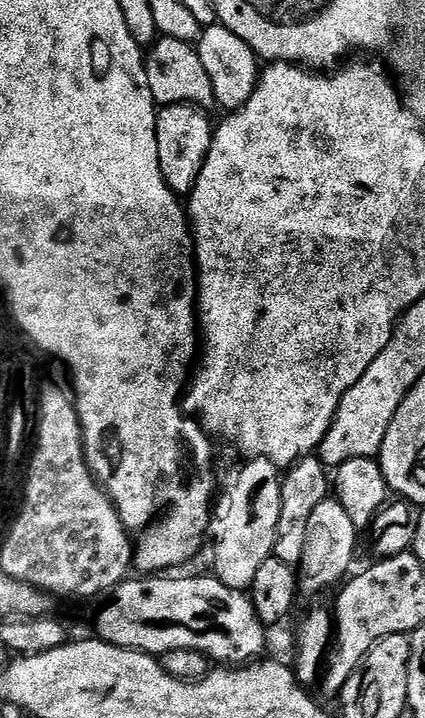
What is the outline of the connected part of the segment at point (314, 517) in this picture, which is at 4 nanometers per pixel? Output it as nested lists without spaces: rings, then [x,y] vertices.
[[[329,498],[318,502],[317,508],[310,514],[310,523],[306,526],[306,546],[302,549],[302,558],[298,565],[298,588],[303,595],[305,592],[308,596],[316,596],[327,588],[335,589],[353,571],[356,536],[358,529],[354,522],[350,522],[350,514],[342,510],[340,500]]]

